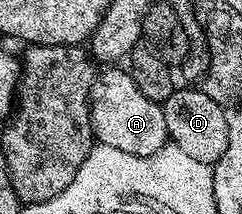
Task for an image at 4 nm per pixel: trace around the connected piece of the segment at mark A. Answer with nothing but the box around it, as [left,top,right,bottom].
[91,67,168,157]

